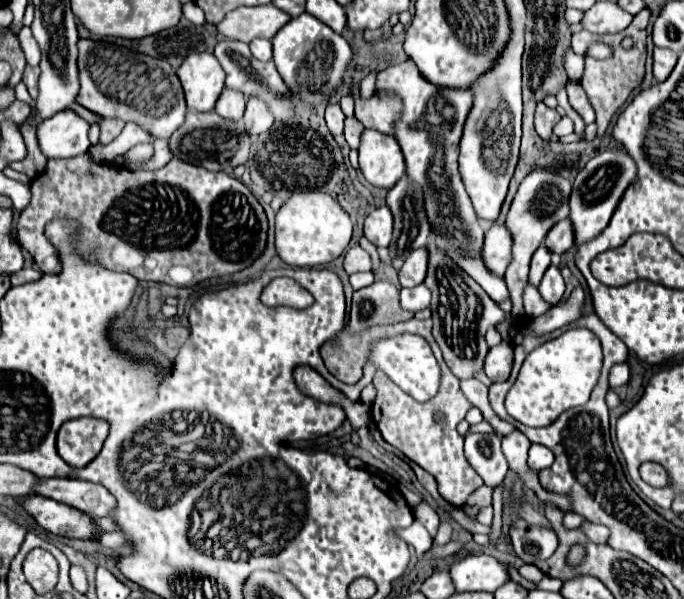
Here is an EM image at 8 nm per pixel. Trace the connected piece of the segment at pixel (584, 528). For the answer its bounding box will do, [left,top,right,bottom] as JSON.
[580,521,610,544]

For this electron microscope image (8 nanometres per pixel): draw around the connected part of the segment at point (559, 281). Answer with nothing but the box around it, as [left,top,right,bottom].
[538,265,564,305]

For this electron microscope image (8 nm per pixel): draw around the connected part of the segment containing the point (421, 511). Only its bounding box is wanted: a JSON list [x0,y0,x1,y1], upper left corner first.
[414,503,438,537]

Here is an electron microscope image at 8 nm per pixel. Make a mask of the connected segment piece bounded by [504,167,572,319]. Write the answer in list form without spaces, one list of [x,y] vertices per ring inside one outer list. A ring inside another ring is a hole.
[[[536,167],[532,173],[526,175],[526,179],[518,187],[518,193],[516,193],[512,207],[508,211],[508,217],[506,217],[506,225],[514,237],[514,247],[512,247],[512,263],[508,265],[506,275],[504,275],[508,291],[510,291],[510,299],[512,299],[511,314],[515,319],[525,316],[522,289],[528,283],[530,259],[532,259],[534,251],[540,247],[540,243],[544,241],[546,233],[560,219],[570,215],[570,207],[568,207],[570,191],[572,191],[572,183],[566,177],[562,177],[560,173],[546,169],[546,167]]]

